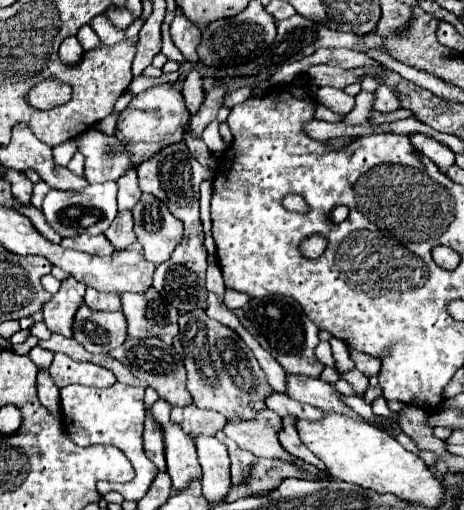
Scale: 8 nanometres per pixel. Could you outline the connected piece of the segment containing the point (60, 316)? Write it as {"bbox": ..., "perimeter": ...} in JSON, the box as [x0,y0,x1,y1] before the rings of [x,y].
{"bbox":[42,278,86,338],"perimeter":[[[68,278],[62,282],[60,290],[52,296],[48,306],[42,308],[44,312],[44,324],[66,338],[72,338],[72,322],[76,316],[76,310],[84,304],[84,290],[86,286],[74,278]]]}

